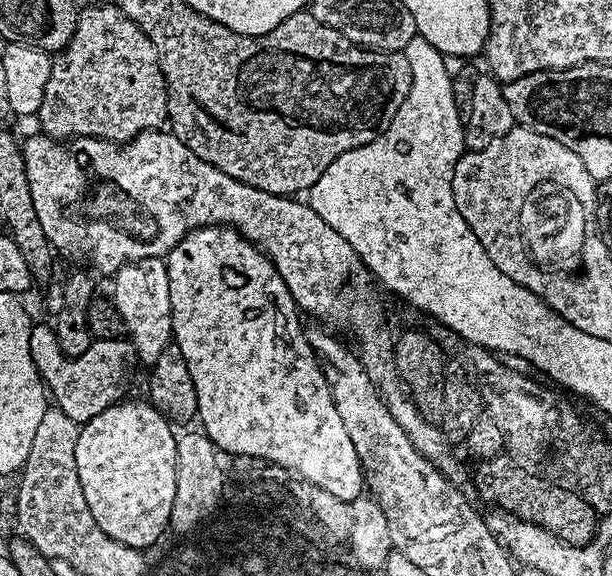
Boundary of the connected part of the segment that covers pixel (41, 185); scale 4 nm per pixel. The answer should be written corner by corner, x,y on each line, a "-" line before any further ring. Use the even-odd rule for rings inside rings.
168,129
143,131
126,143
91,139
88,135
61,141
43,133
35,134
28,140
25,138
22,143
26,181
30,185
30,197
34,197
34,213
38,213
38,222
57,256
88,259
90,266
112,277
128,263
167,256
174,245
178,245
178,241
182,241
188,232
197,227
233,227
267,255
278,269
282,281
286,281
301,312
313,315
317,324
351,340
370,381
374,381
376,392
382,397
386,409
390,409
390,417
402,425
414,449
418,449
418,453
422,453
424,459
429,459
452,483
463,484
463,465
452,456
453,448
444,439
439,426
426,421
418,413
398,373
394,335
388,332
390,327
386,322
386,313
384,317
384,309
376,300
377,288
373,276
361,261
360,254
333,227
326,225
326,221
322,221
322,217
318,217
318,213
314,213
307,202
287,195
266,193
254,185
246,185
222,173
222,169
202,161
198,153
191,151

